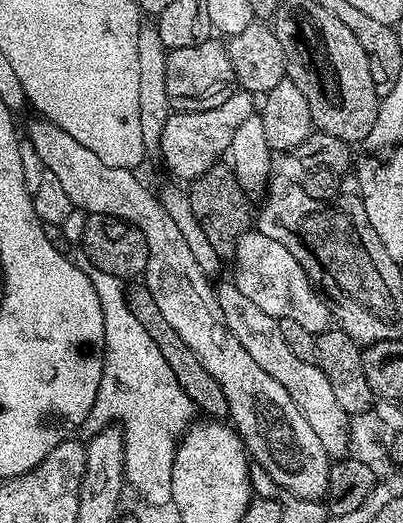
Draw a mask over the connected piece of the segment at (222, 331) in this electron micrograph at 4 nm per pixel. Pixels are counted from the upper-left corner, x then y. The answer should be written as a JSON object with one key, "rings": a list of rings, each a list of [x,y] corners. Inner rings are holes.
{"rings":[[[35,119],[35,122],[28,127],[27,133],[25,129],[25,137],[26,140],[33,143],[37,156],[41,158],[44,170],[57,175],[57,180],[61,183],[65,193],[69,195],[71,204],[76,210],[84,209],[84,214],[87,215],[100,213],[101,215],[119,217],[121,220],[135,224],[140,229],[141,234],[145,235],[149,257],[147,269],[141,276],[142,280],[153,295],[154,301],[157,302],[157,308],[165,315],[165,320],[172,325],[173,331],[177,331],[177,335],[181,335],[181,339],[185,339],[185,344],[191,348],[193,355],[197,355],[197,359],[201,359],[201,367],[205,367],[205,371],[209,371],[209,375],[213,375],[213,379],[217,379],[221,391],[225,391],[230,424],[235,432],[242,437],[250,460],[256,466],[259,464],[281,488],[287,489],[283,491],[286,491],[290,496],[313,499],[314,501],[326,498],[333,464],[332,458],[328,457],[325,447],[321,447],[321,443],[317,440],[317,434],[313,432],[313,427],[309,427],[309,419],[305,415],[301,415],[297,403],[293,403],[293,399],[289,399],[289,391],[285,391],[285,387],[281,387],[281,383],[277,383],[277,379],[273,379],[273,375],[269,375],[269,371],[264,371],[253,360],[253,355],[249,355],[249,351],[245,351],[245,347],[241,347],[237,335],[233,335],[233,331],[229,331],[229,323],[225,323],[225,311],[221,311],[216,286],[201,271],[201,267],[197,267],[197,259],[193,259],[193,251],[189,251],[189,243],[185,243],[185,235],[181,235],[177,223],[173,223],[169,211],[165,211],[162,200],[156,194],[154,197],[134,177],[136,174],[132,170],[109,167],[109,163],[101,163],[101,159],[97,159],[97,155],[93,155],[93,151],[89,151],[89,147],[77,143],[77,139],[73,139],[73,135],[69,135],[69,131],[61,131],[61,127],[57,127],[51,121]]]}

